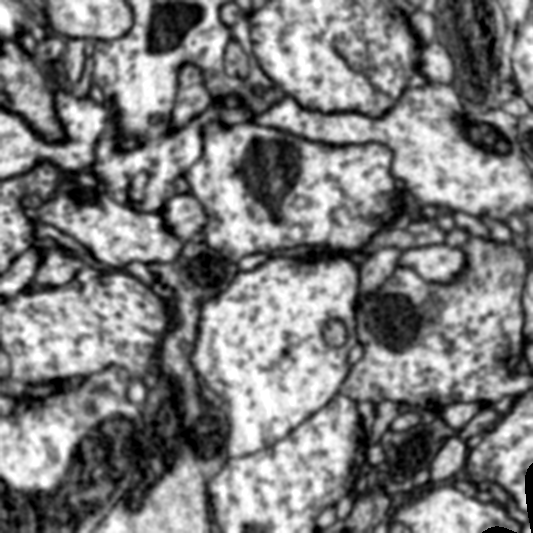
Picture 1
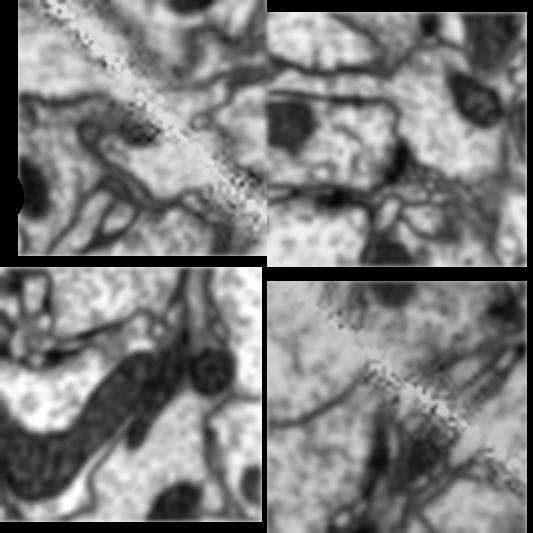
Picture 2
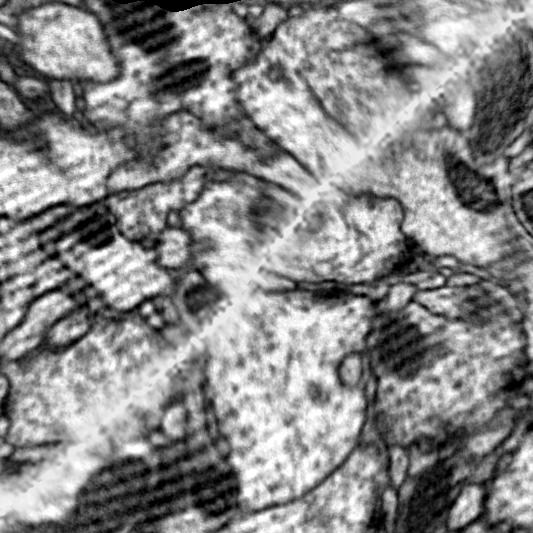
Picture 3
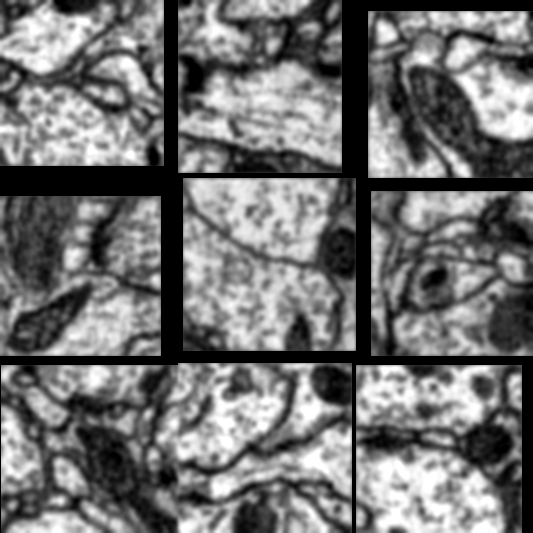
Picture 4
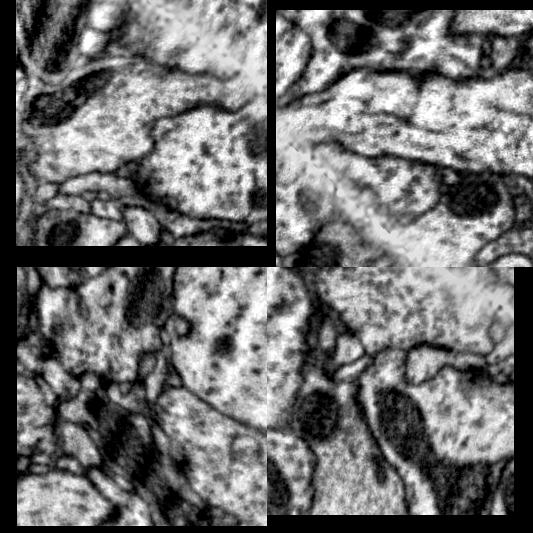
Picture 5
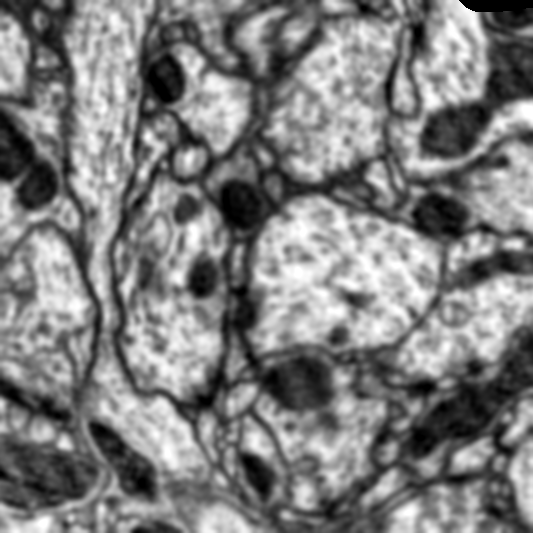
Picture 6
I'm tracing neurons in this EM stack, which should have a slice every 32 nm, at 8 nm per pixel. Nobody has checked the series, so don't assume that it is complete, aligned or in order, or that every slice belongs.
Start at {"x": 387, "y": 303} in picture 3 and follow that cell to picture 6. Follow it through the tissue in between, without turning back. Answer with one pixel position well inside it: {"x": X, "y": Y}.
{"x": 242, "y": 396}

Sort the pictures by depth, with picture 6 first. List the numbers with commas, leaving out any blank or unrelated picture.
6, 5, 4, 3, 2, 1

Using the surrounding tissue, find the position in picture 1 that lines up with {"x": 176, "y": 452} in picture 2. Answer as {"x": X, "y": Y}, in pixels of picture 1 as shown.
{"x": 180, "y": 521}

